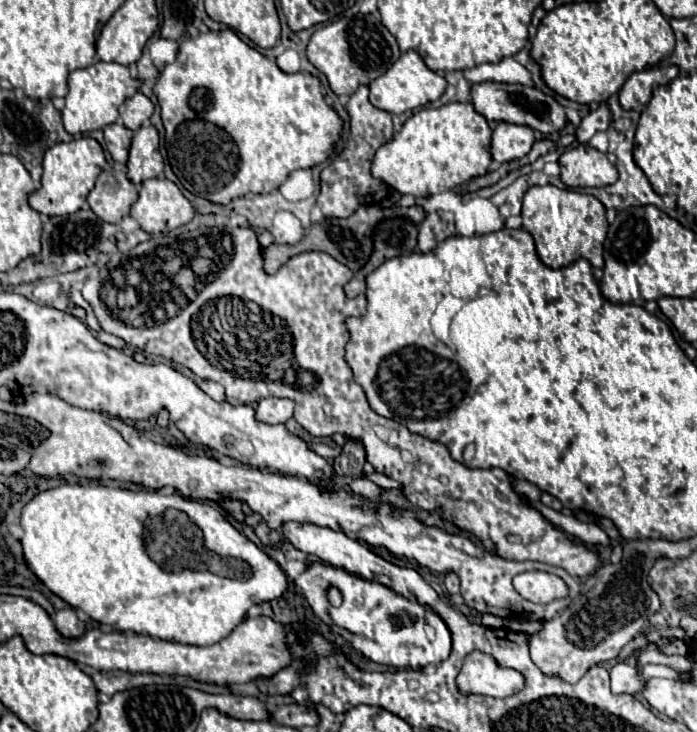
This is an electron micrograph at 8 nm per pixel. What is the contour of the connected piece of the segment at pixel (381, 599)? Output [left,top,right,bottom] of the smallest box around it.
[295,562,451,668]

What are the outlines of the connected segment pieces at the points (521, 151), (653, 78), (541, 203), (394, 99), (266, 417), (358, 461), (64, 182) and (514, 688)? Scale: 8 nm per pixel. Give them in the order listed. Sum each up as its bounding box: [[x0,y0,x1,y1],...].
[[491,122,533,162],[619,68,663,112],[523,186,607,268],[369,50,447,114],[255,398,295,424],[333,440,365,478],[29,136,105,216],[455,652,525,698]]

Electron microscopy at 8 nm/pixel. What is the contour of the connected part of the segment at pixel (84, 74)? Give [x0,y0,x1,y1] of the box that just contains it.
[63,62,143,134]

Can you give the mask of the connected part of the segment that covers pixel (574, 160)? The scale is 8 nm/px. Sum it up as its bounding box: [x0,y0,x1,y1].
[559,144,617,188]

